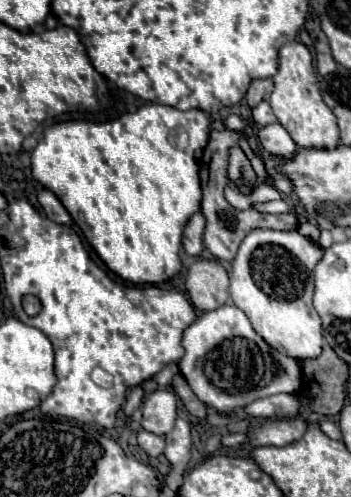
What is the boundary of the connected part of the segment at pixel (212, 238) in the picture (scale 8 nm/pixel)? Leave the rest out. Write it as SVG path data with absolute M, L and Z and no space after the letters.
M212 131L210 141L204 149L204 165L200 169L200 181L202 181L202 213L206 217L206 231L204 231L204 247L218 259L232 261L238 253L238 247L242 239L252 229L280 229L280 231L292 231L298 227L298 215L296 213L260 213L256 209L248 211L236 211L224 197L224 189L228 187L228 151L238 145L242 139L242 131Z

